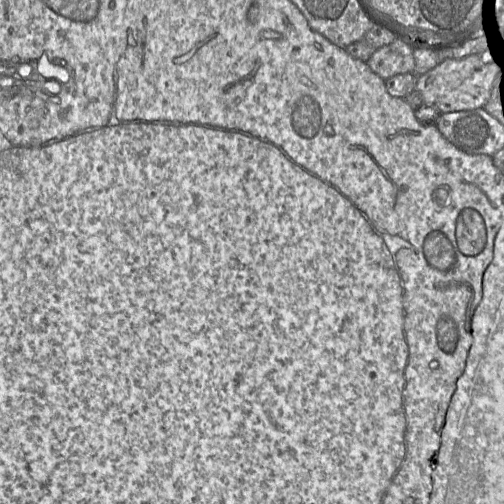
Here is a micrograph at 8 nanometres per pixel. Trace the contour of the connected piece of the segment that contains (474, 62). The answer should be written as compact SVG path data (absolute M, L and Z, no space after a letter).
M477 56L444 59L428 72L417 76L415 89L422 96L423 104L432 106L439 113L482 109L487 96L488 69L482 67Z

